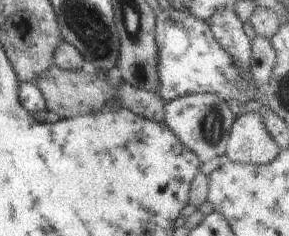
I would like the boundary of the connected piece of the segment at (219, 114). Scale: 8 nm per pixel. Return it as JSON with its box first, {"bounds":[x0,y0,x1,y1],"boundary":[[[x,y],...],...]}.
{"bounds":[164,93,235,164],"boundary":[[[209,93],[184,95],[178,99],[167,100],[164,104],[165,124],[202,164],[208,163],[215,157],[226,159],[228,135],[230,135],[235,118],[225,101],[220,101],[216,95]]]}

